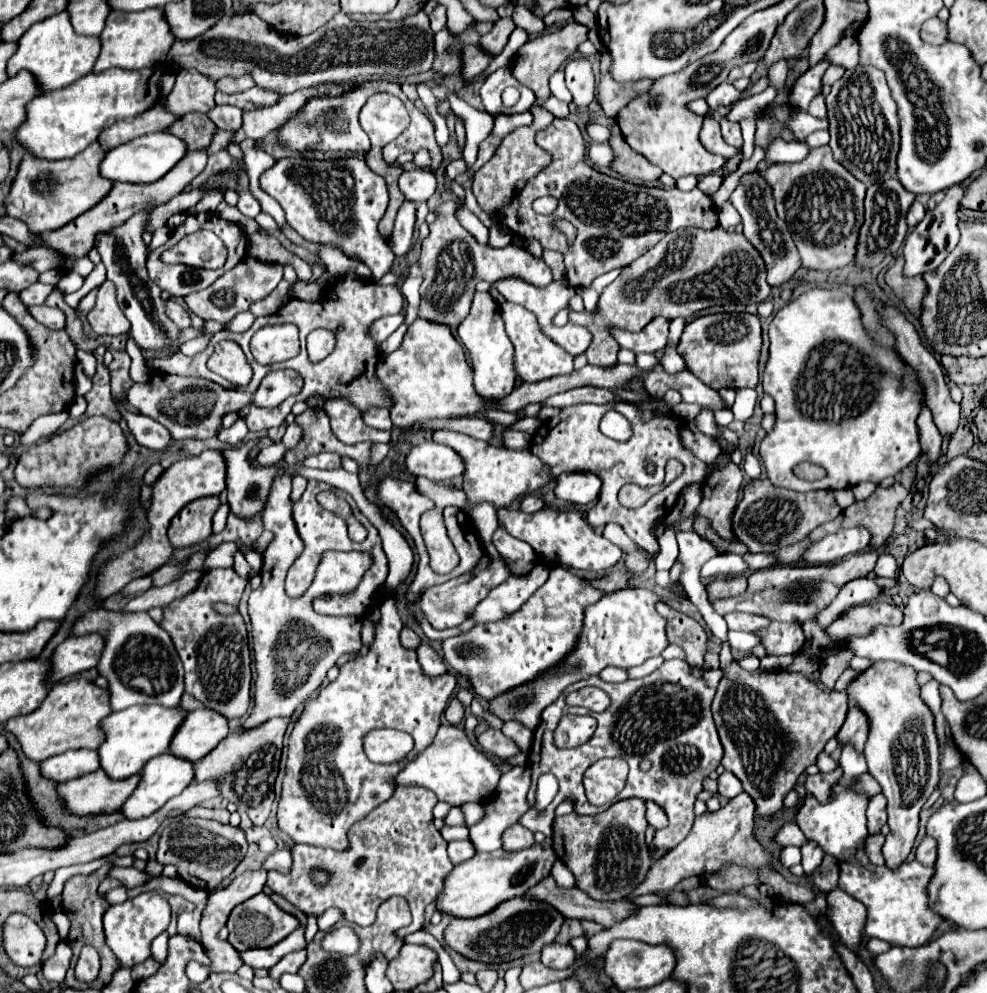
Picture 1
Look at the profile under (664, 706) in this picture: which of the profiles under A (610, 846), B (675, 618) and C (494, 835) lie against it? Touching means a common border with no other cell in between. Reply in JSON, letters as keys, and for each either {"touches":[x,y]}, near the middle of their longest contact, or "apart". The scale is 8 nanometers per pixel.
{"A":{"touches":[592,814]},"B":{"touches":[691,665]},"C":{"touches":[528,791]}}

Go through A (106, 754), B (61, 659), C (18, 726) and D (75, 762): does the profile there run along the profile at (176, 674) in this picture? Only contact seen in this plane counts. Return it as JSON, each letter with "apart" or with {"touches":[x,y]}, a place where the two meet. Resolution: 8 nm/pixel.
{"A":{"touches":[147,704]},"B":{"touches":[103,638]},"C":{"touches":[109,700]},"D":"apart"}

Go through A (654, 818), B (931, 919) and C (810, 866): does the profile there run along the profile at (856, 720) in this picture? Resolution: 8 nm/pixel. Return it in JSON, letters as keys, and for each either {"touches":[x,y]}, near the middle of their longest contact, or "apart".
{"A":"apart","B":{"touches":[852,744]},"C":"apart"}

